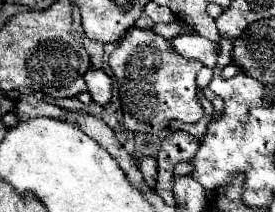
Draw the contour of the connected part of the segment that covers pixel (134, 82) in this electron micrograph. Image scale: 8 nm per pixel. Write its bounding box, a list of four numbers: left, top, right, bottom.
[109,28,205,134]

